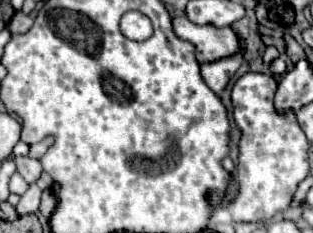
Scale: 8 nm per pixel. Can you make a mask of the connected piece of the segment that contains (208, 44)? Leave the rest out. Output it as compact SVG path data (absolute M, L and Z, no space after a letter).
M177 17L173 19L173 31L195 45L199 63L213 63L239 51L239 39L231 27L195 25L187 17Z

